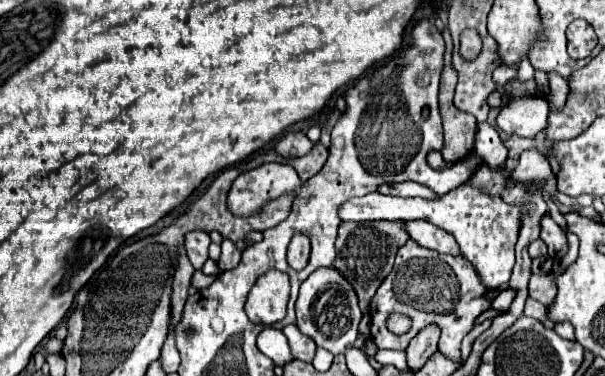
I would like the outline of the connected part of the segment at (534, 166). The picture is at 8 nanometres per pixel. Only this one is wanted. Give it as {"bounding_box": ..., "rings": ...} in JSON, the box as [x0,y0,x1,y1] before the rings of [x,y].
{"bounding_box":[512,149,567,231],"rings":[[[530,149],[524,151],[520,157],[518,167],[512,171],[512,179],[516,183],[530,183],[530,185],[538,185],[542,183],[542,195],[547,203],[549,213],[552,219],[564,230],[567,231],[567,224],[564,215],[558,210],[551,200],[552,195],[556,195],[556,177],[550,169],[548,157],[538,151],[538,149]]]}

